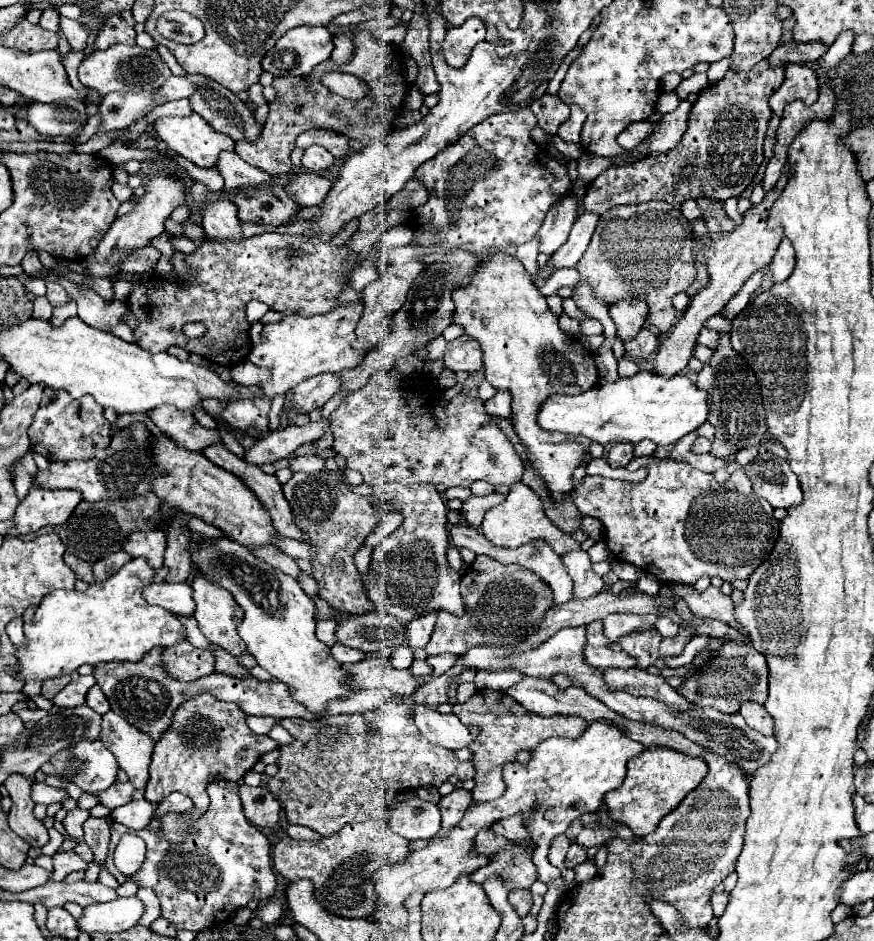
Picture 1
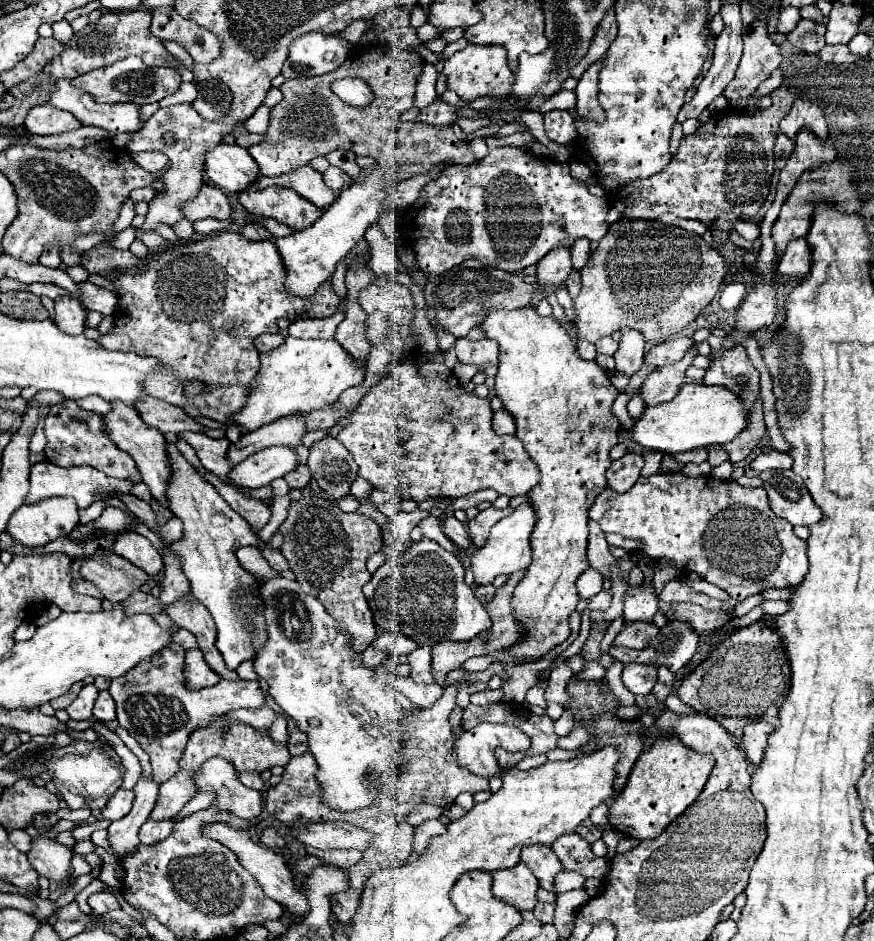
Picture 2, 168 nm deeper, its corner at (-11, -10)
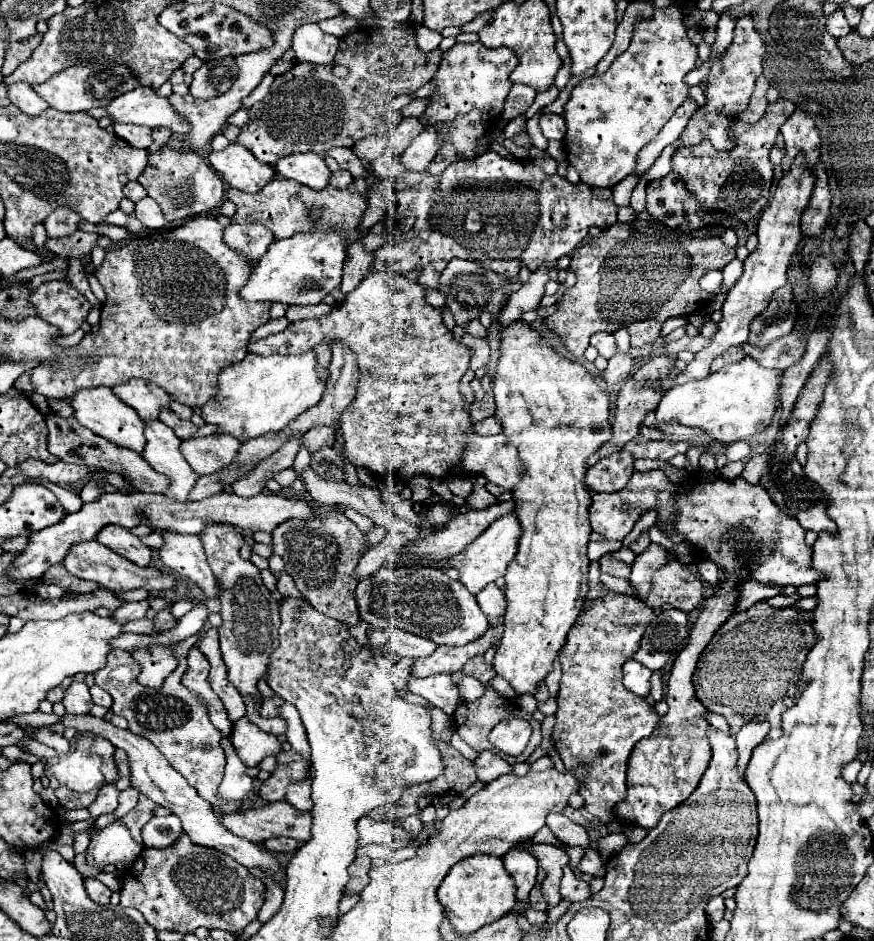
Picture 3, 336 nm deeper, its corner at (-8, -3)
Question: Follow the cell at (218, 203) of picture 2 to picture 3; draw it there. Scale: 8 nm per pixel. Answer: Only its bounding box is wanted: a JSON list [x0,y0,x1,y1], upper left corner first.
[138,146,224,222]

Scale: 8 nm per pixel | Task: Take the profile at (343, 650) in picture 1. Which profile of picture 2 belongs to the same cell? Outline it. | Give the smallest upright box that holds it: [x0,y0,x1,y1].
[361,647,385,669]

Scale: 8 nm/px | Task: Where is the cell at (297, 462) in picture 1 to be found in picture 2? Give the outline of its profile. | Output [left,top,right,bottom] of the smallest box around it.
[285,465,311,489]

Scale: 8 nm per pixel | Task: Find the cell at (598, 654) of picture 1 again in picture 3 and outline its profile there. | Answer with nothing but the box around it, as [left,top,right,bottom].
[624,660,652,696]

